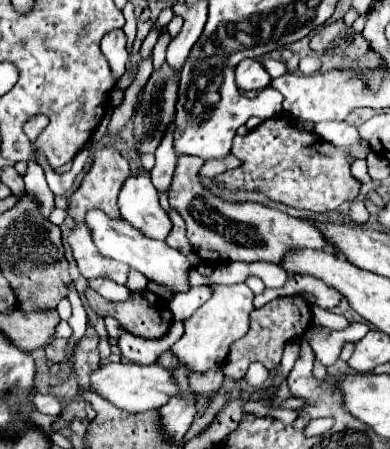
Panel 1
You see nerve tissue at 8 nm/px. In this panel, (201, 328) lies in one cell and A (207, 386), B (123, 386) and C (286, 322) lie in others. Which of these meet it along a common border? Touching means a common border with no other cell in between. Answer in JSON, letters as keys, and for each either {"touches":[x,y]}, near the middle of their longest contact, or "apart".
{"A":{"touches":[198,371]},"B":{"touches":[177,383]},"C":{"touches":[237,339]}}

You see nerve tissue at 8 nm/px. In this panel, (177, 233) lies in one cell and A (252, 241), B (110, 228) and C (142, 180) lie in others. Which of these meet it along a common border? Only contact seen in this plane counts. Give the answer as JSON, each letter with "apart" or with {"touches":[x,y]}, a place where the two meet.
{"A":{"touches":[185,231]},"B":{"touches":[181,252]},"C":{"touches":[171,224]}}

